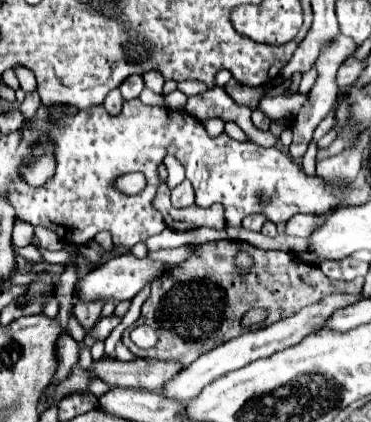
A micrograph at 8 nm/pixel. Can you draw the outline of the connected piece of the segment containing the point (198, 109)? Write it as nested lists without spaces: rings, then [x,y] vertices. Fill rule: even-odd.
[[[213,88],[207,90],[201,96],[191,96],[185,104],[185,112],[195,116],[197,120],[211,120],[211,118],[221,118],[221,120],[233,120],[241,126],[241,130],[247,134],[247,138],[259,146],[273,146],[275,138],[263,130],[259,130],[251,122],[251,108],[235,104],[223,88]]]

